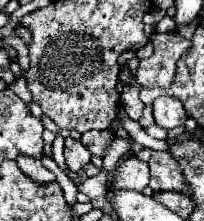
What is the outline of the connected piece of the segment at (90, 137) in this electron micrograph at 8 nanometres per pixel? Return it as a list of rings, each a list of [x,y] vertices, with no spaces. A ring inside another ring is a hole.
[[[112,130],[84,132],[80,142],[82,142],[86,148],[90,148],[90,154],[92,154],[92,156],[100,156],[100,158],[104,158],[104,154],[106,154],[106,146],[112,142],[112,136],[114,136]]]

